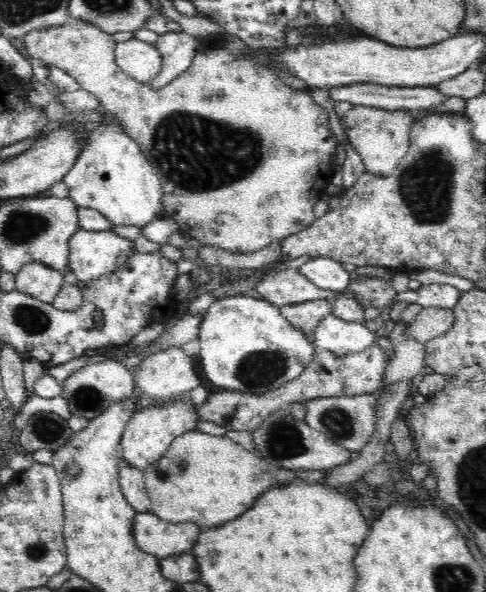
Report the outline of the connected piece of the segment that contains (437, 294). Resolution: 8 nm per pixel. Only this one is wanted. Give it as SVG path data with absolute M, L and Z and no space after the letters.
M432 283L422 285L417 291L408 289L403 293L396 294L392 304L404 300L404 302L420 304L423 308L434 306L453 309L458 304L460 296L462 296L462 291L450 284Z

